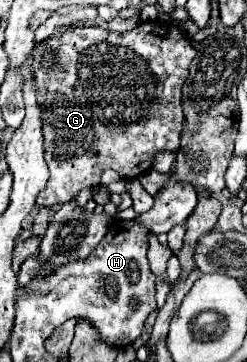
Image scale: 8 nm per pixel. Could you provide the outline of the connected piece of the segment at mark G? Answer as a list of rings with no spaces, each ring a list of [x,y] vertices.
[[[145,21],[139,23],[133,31],[127,33],[115,33],[109,29],[101,29],[101,27],[71,27],[61,35],[51,35],[47,41],[35,45],[33,49],[33,73],[35,73],[35,81],[39,87],[39,103],[43,109],[43,135],[45,135],[45,161],[49,165],[51,177],[47,187],[37,195],[37,205],[39,207],[53,207],[53,205],[61,205],[71,201],[73,197],[77,197],[83,189],[95,187],[101,183],[99,175],[103,169],[115,169],[123,179],[137,179],[143,173],[147,173],[153,167],[155,155],[157,151],[163,149],[177,149],[181,145],[181,133],[183,133],[183,123],[185,123],[185,115],[181,111],[181,85],[187,79],[189,73],[189,65],[195,57],[195,47],[191,37],[179,29],[179,25],[171,23],[171,21]]]

